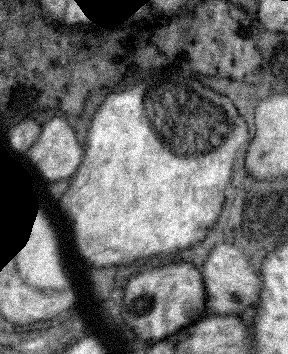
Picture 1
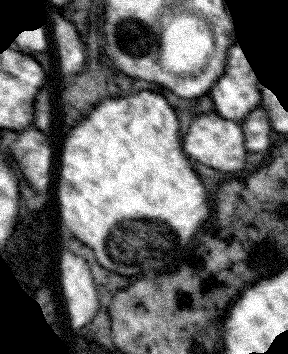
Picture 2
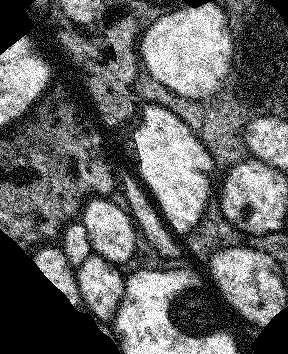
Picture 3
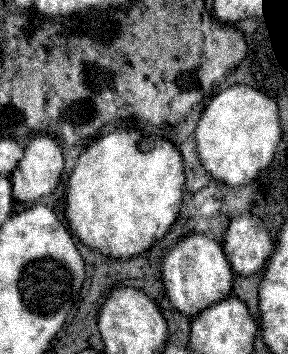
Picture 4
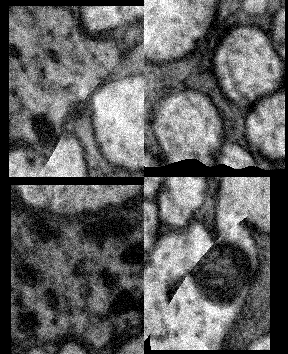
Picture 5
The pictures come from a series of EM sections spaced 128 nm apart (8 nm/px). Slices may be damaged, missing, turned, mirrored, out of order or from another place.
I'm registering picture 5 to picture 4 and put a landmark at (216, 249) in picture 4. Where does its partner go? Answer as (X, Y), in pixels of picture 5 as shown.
(260, 39)

